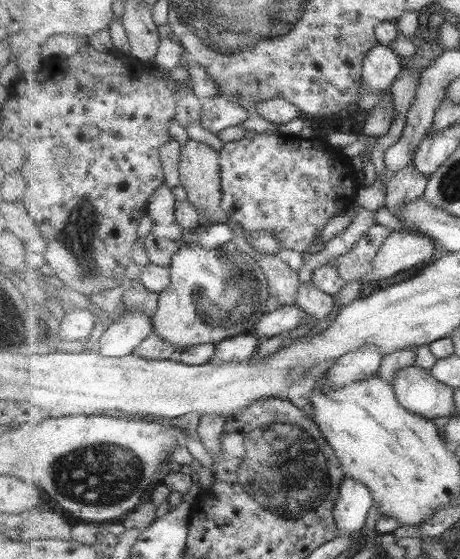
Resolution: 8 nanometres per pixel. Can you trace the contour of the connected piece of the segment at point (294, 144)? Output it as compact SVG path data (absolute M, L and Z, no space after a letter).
M246 131L246 135L237 141L227 143L220 151L221 168L222 168L222 189L224 192L223 208L229 215L229 218L239 222L244 229L252 233L259 233L263 231L271 231L276 234L276 237L280 240L282 248L291 248L299 251L301 254L305 252L312 252L315 248L313 242L315 242L315 234L320 232L323 234L326 226L330 224L333 218L337 217L343 209L356 204L356 192L363 186L361 183L361 177L363 174L357 167L357 161L353 157L345 155L341 150L335 149L335 147L327 140L327 137L323 138L309 138L306 139L296 135L281 135L279 132L267 131L266 133L257 133L257 131Z

